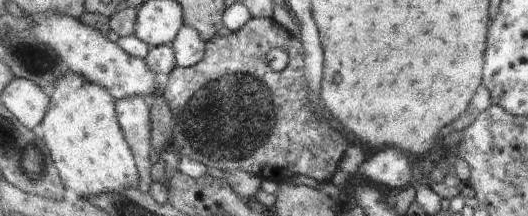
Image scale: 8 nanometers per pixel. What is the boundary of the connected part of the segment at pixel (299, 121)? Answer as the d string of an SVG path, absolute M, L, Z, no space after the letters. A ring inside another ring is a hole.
M251 18L240 30L232 32L228 36L217 36L215 39L210 39L204 44L205 55L203 59L192 65L191 67L184 68L181 66L175 66L168 77L166 86L161 89L163 97L168 103L169 109L172 111L174 127L172 129L172 143L173 148L180 155L187 155L192 160L197 160L201 164L202 168L217 167L221 171L235 171L241 170L251 175L260 177L263 180L271 180L276 184L281 182L291 181L297 176L307 176L308 178L316 179L320 184L324 181L331 181L331 175L337 171L337 163L342 158L344 151L350 145L346 139L343 139L343 135L339 131L315 131L319 125L317 125L318 117L314 114L313 103L310 102L310 91L308 89L307 80L304 78L306 74L304 64L304 47L301 47L301 42L298 37L293 37L289 30L283 26L283 33L281 33L281 26L274 19L265 18ZM271 48L281 48L289 59L289 63L285 66L285 69L281 71L275 71L271 69L265 61L267 52Z

